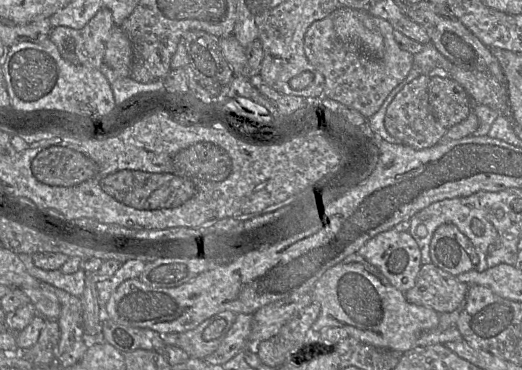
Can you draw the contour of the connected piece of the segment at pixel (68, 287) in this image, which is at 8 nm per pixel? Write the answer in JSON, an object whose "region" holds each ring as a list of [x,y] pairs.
{"region":[[[25,253],[18,255],[30,275],[56,288],[64,290],[73,296],[81,298],[85,289],[86,279],[86,272],[83,269],[79,269],[72,274],[64,274],[59,269],[43,270],[34,264],[32,255]]]}

